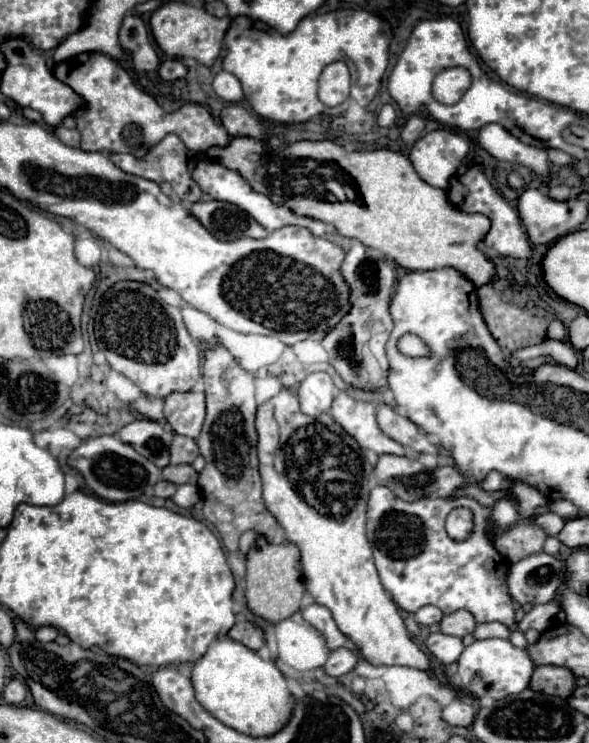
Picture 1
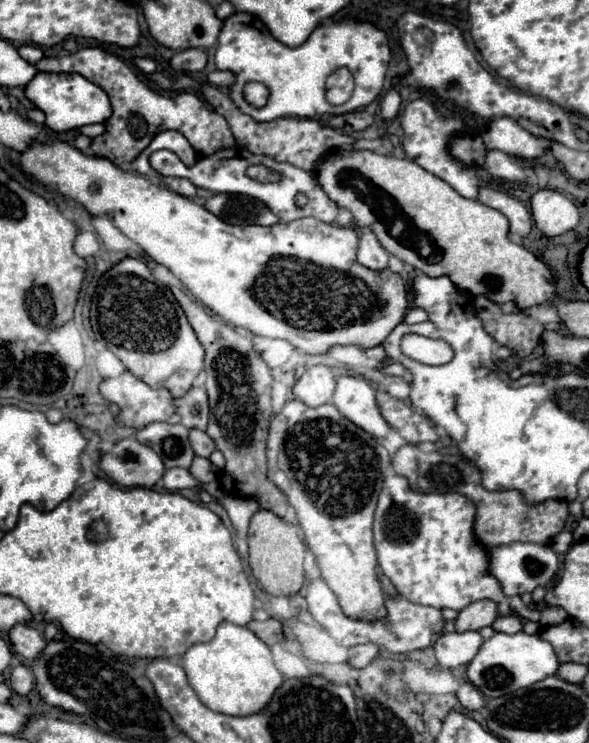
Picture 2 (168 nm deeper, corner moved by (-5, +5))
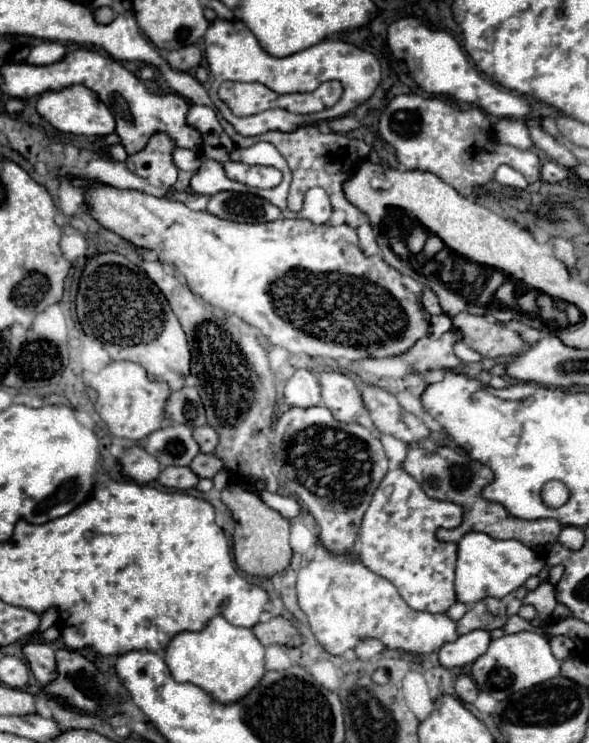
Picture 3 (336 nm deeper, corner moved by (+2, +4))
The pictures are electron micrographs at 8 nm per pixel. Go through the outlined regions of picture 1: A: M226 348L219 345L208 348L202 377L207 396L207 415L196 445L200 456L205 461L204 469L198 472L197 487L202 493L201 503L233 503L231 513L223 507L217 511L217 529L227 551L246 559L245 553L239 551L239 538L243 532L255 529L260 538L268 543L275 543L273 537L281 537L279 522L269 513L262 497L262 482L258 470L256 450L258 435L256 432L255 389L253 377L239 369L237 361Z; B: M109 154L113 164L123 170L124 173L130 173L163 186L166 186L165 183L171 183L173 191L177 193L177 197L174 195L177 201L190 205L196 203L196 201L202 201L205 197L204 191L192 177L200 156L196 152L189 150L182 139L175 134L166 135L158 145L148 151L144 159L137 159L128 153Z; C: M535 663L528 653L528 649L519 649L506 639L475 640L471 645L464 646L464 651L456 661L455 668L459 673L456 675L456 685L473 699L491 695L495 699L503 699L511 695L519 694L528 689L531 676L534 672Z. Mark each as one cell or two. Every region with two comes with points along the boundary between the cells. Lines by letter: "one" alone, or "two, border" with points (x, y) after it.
A: one
B: one
C: one

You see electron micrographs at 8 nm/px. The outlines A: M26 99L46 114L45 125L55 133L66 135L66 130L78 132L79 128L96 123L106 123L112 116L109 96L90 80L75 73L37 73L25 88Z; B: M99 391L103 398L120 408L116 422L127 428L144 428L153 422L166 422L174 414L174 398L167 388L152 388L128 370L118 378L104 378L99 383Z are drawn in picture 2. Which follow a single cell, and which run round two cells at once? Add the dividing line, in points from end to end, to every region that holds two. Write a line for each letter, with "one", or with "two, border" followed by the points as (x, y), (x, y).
A: one
B: one

